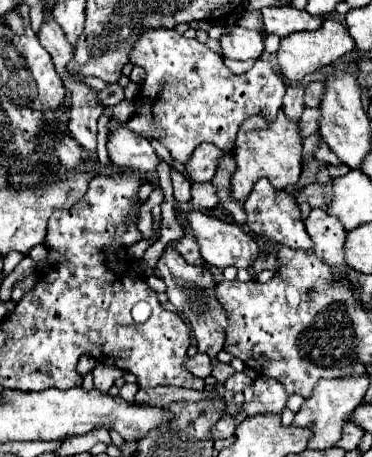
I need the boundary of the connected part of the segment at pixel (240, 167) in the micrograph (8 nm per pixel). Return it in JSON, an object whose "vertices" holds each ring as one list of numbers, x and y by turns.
{"vertices":[[281,110,275,120,265,120,263,116,249,116,241,128,235,142,237,170,231,178,233,198,245,200,259,178,269,178,275,188,285,188,297,184,303,170,303,134,299,120,289,120]]}

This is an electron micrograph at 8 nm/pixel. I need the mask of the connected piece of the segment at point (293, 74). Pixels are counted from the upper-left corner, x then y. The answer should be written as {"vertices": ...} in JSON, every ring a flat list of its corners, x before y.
{"vertices":[[325,18,323,20,323,26,319,30,313,30,313,32,297,32,293,36,281,38,281,48,277,52,279,72,283,76,287,76,287,80,297,82,305,74,315,72,321,66,335,64,341,56,349,54,353,48,355,48,355,44,353,44,353,38,349,36,347,24,343,24,341,20,335,20,335,18]]}

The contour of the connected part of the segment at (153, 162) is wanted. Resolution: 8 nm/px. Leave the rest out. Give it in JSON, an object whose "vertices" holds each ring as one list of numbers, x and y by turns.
{"vertices":[[119,128,109,136,107,142,109,158,121,170,137,170,143,174,157,174,157,166,161,158,157,156,155,148,143,136,133,136,129,128]]}

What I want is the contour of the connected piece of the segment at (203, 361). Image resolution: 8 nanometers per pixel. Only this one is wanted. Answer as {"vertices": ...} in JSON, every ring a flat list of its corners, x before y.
{"vertices":[[195,354,195,358,187,358,185,360,185,366,189,372,193,372,195,376,199,378,207,378,211,376,211,358,205,356,205,354]]}

